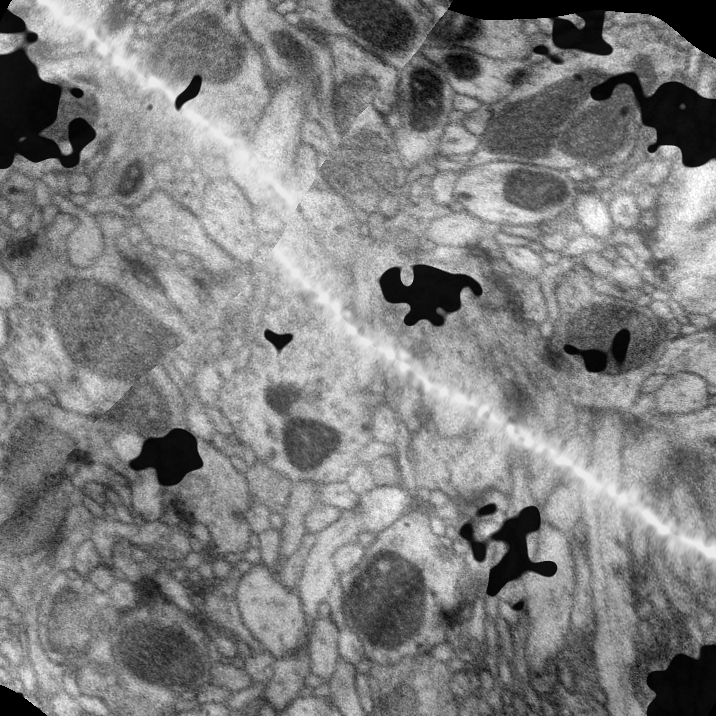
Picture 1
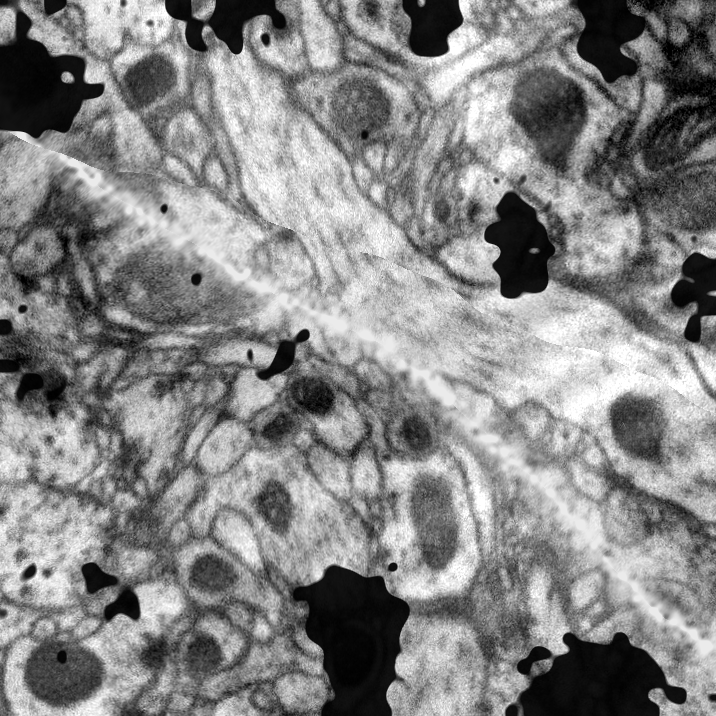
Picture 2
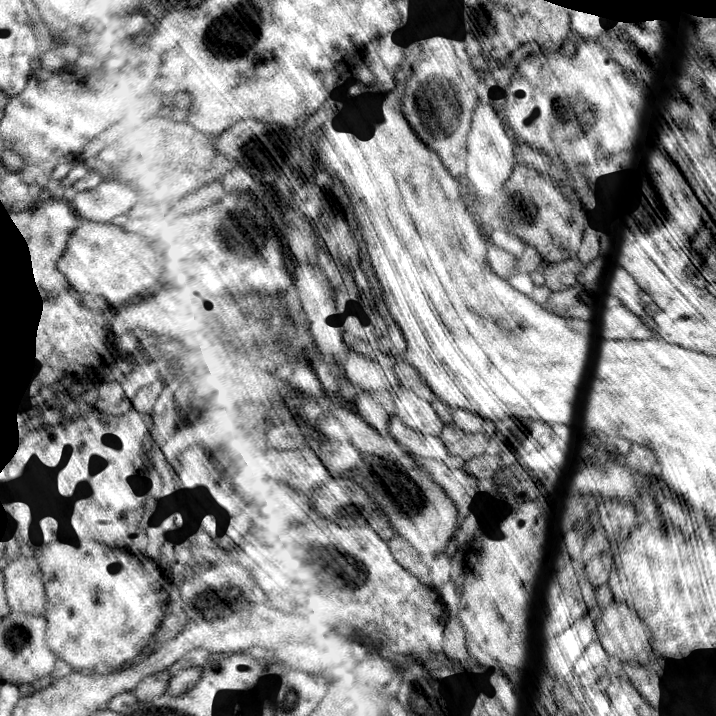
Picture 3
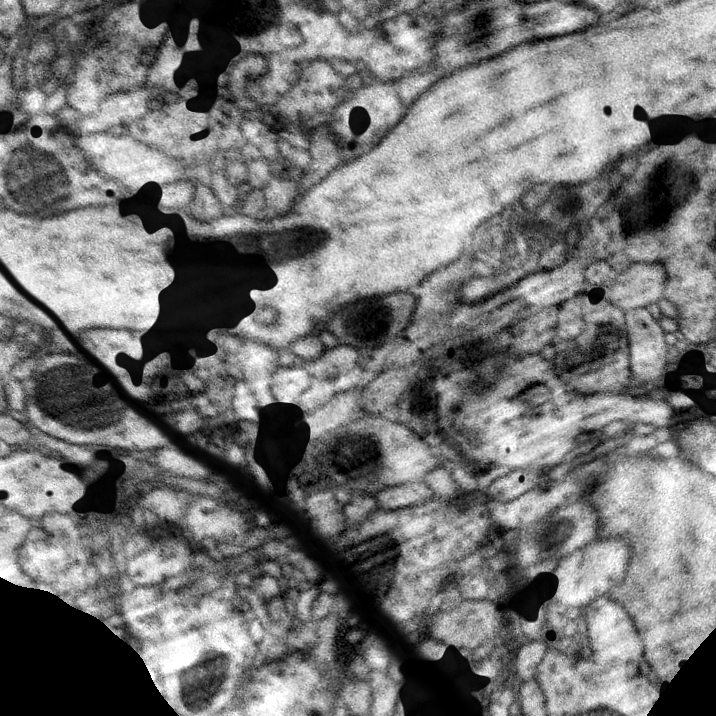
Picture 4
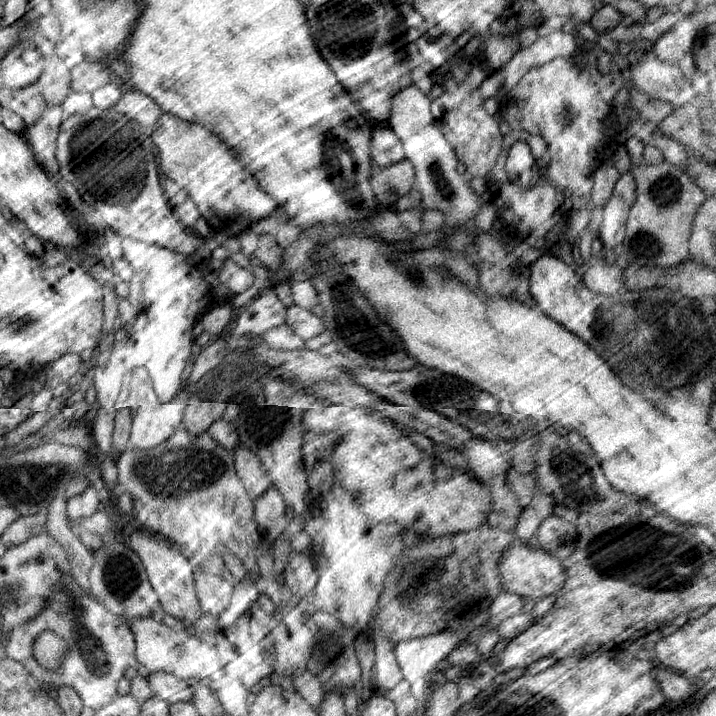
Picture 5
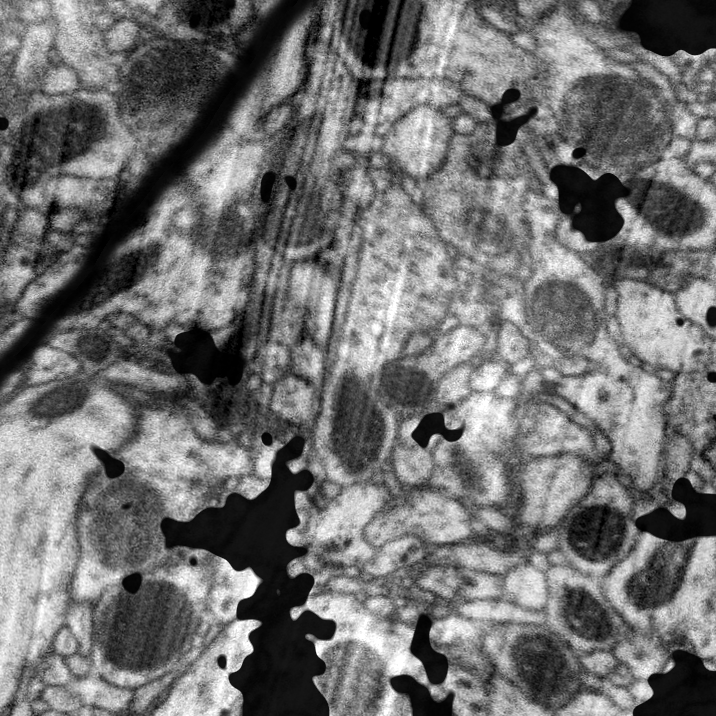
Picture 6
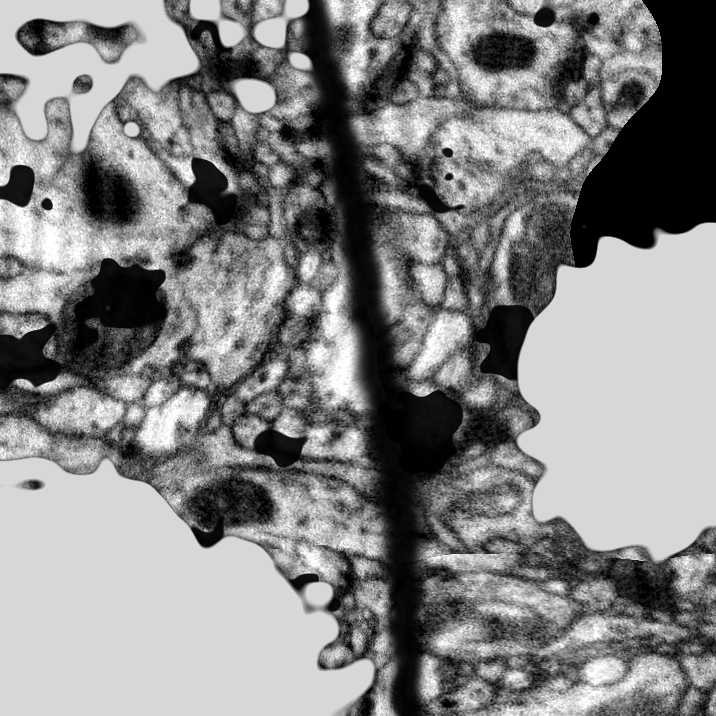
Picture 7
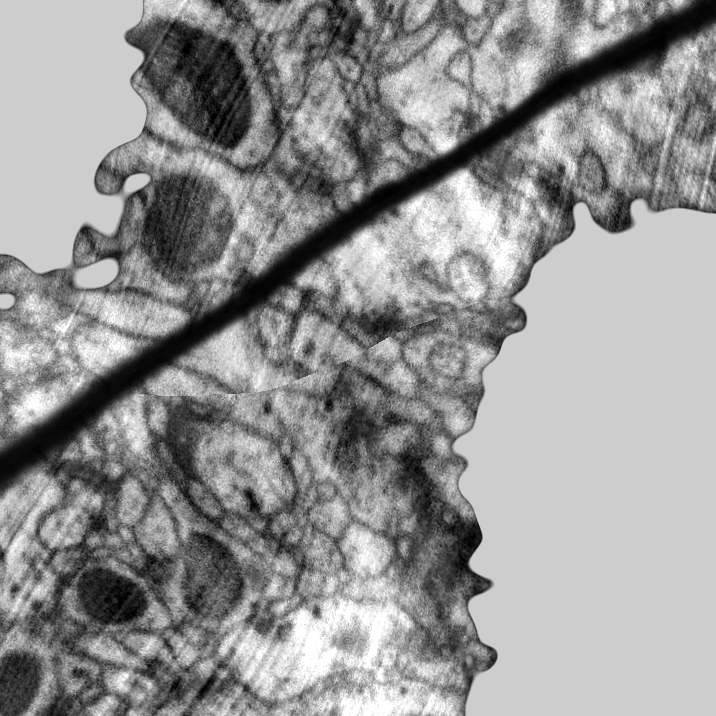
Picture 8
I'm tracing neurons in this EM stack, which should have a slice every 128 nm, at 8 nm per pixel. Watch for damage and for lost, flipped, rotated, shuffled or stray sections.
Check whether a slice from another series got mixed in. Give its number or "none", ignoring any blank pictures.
1

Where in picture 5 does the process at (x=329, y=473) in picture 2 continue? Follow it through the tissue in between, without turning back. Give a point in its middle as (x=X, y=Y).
(x=250, y=472)

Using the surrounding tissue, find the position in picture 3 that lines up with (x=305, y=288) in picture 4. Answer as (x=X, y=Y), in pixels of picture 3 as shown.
(x=491, y=373)

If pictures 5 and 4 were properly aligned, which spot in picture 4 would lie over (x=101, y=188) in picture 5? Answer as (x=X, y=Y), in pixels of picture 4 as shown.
(x=99, y=425)

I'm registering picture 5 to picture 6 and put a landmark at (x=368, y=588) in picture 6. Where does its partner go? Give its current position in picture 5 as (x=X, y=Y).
(x=87, y=361)

